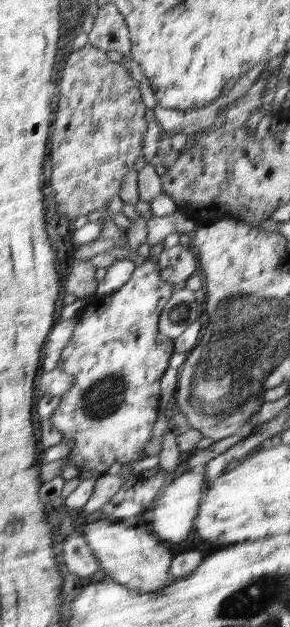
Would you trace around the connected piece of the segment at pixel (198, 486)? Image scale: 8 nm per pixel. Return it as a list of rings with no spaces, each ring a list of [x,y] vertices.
[[[205,468],[185,470],[178,478],[175,478],[155,499],[152,506],[153,511],[153,530],[155,535],[165,545],[180,544],[183,542],[193,527],[193,520],[197,517],[202,499],[203,485],[205,484]]]

